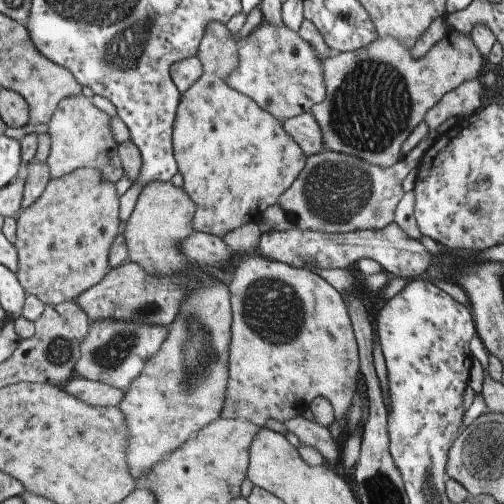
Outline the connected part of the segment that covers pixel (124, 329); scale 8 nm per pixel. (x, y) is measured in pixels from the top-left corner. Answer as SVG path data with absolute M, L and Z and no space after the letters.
M94 321L89 328L88 334L83 338L80 345L80 358L75 362L75 374L90 379L100 381L117 389L126 391L131 382L142 372L146 361L152 358L163 345L167 337L167 327L158 325L145 325L144 323L126 321Z

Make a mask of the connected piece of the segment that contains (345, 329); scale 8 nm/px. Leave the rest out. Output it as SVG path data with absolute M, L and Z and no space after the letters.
M256 223L245 224L227 232L227 235L221 236L221 239L230 247L234 256L237 255L239 259L239 263L234 271L234 280L229 285L233 321L231 322L231 343L229 344L229 379L221 417L223 419L247 420L259 427L264 427L269 420L284 423L286 420L302 414L303 411L309 408L310 403L316 397L324 397L332 403L335 420L339 422L341 429L346 430L345 416L354 398L355 390L357 389L357 376L359 374L359 348L347 304L343 296L331 284L328 284L326 280L320 278L320 275L302 267L293 267L288 263L266 258L262 253L257 253L257 244L260 238L261 232Z

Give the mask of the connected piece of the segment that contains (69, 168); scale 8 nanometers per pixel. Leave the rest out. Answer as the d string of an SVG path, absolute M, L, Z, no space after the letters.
M83 94L60 101L48 122L46 133L51 140L48 158L45 160L50 179L63 177L82 167L90 167L100 171L106 181L115 185L123 176L123 168L118 154L119 144L114 138L110 122L110 116L96 108L91 99Z

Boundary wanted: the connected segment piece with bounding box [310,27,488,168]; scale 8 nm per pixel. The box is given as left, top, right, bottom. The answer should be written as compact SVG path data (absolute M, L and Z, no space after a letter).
M450 29L422 58L412 58L411 50L391 36L375 39L368 46L347 53L328 56L323 62L324 100L310 111L320 125L325 150L352 155L370 164L388 168L402 159L401 146L426 113L447 93L459 84L482 77L485 58L469 35Z

